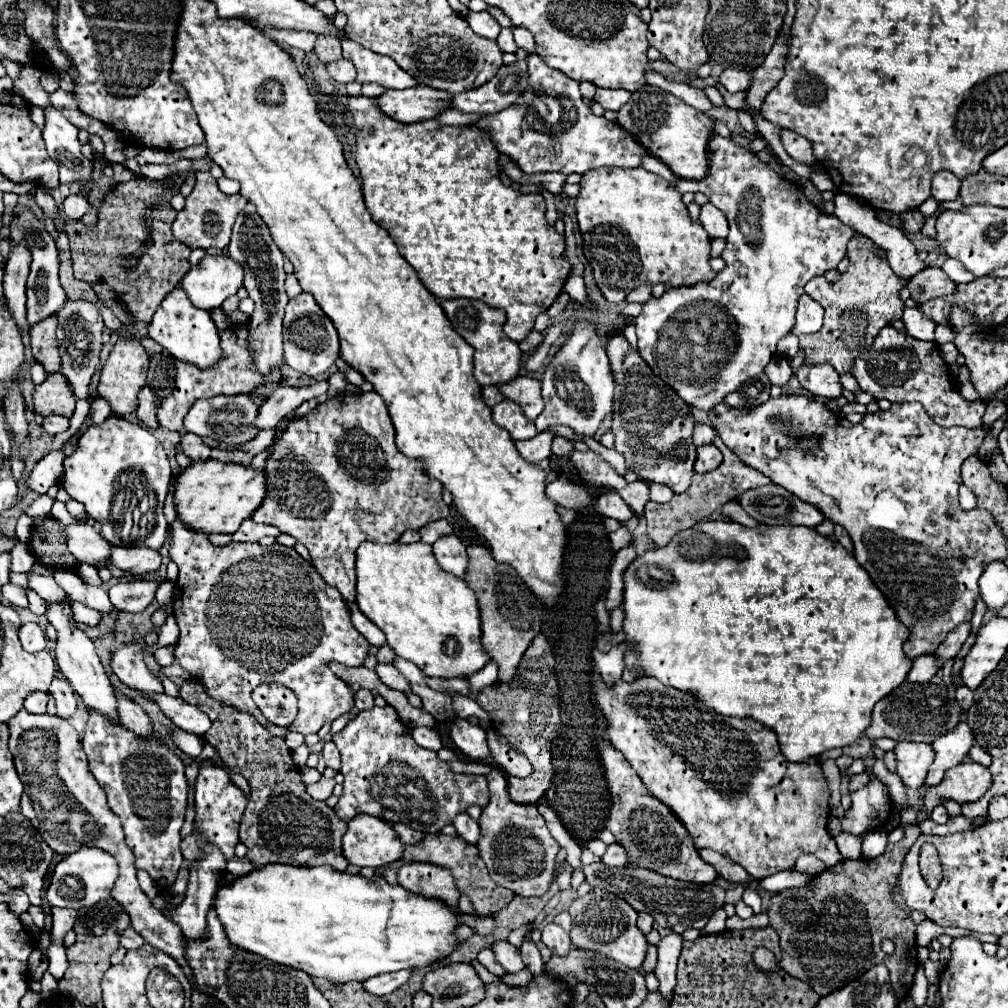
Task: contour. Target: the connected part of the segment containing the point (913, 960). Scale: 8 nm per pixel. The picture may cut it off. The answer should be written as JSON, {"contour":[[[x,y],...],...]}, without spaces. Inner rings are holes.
{"contour":[[[902,824],[900,828],[904,830],[904,838],[888,844],[882,856],[872,860],[842,860],[814,876],[808,884],[778,892],[770,902],[770,926],[778,932],[782,946],[780,966],[790,976],[808,982],[818,996],[844,988],[876,964],[884,964],[890,970],[890,982],[898,1002],[904,1002],[912,988],[918,970],[916,926],[908,912],[892,902],[890,894],[900,864],[908,848],[916,842],[920,828],[916,824]],[[884,940],[894,942],[894,954],[882,952],[880,946]]]}

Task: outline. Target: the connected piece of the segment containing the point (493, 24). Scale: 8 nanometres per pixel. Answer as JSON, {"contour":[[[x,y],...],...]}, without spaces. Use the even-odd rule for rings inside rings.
{"contour":[[[470,12],[466,20],[472,30],[484,38],[498,38],[500,34],[500,24],[488,12]]]}

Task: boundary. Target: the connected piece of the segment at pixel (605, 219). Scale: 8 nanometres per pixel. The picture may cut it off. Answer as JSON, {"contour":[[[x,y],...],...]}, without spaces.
{"contour":[[[644,168],[584,172],[576,214],[584,238],[584,256],[608,302],[624,302],[628,292],[644,282],[684,286],[710,282],[716,276],[708,266],[710,236],[698,222],[690,220],[680,192],[658,174]]]}

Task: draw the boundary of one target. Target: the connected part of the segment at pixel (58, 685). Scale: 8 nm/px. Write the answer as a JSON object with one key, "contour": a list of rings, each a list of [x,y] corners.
{"contour":[[[54,678],[48,692],[50,692],[50,694],[54,696],[54,700],[56,700],[56,708],[58,708],[58,716],[60,716],[60,718],[68,720],[68,718],[78,710],[76,694],[74,694],[72,686],[70,686],[66,680]]]}

